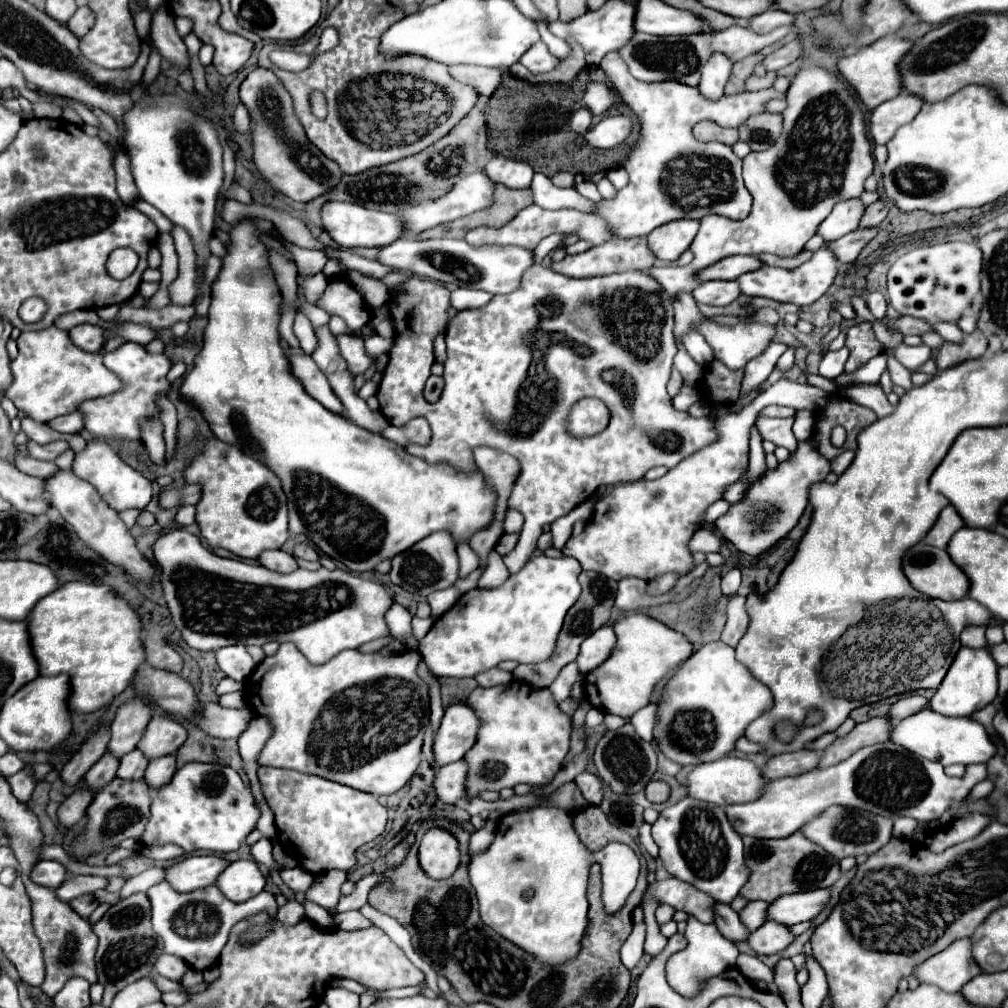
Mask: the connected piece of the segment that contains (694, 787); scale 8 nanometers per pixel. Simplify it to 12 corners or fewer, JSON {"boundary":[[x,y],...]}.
{"boundary":[[746,758],[700,764],[690,796],[718,804],[756,800],[766,780]]}

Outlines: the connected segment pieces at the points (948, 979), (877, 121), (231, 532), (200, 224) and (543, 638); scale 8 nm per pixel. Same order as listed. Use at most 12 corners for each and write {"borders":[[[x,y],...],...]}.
{"borders":[[[962,938],[922,962],[914,976],[958,992],[980,974]],[[900,92],[874,108],[868,134],[886,144],[924,102]],[[218,438],[184,472],[200,482],[210,548],[258,558],[288,538],[280,480]],[[180,98],[124,116],[140,198],[210,258],[222,146]],[[532,556],[420,640],[434,676],[554,652],[576,558]]]}

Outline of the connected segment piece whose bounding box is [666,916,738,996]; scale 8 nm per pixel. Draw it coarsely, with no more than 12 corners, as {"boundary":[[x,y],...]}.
{"boundary":[[690,916],[688,946],[670,958],[668,982],[692,996],[700,980],[736,966],[738,948]]}

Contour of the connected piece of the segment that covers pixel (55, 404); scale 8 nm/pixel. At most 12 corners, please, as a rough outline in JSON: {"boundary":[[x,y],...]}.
{"boundary":[[56,326],[22,332],[6,396],[36,422],[122,388]]}

